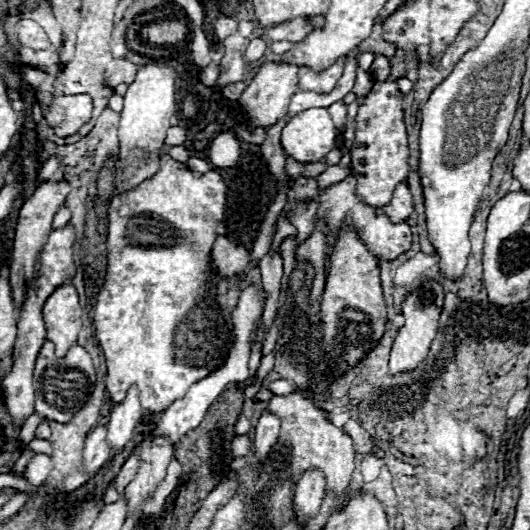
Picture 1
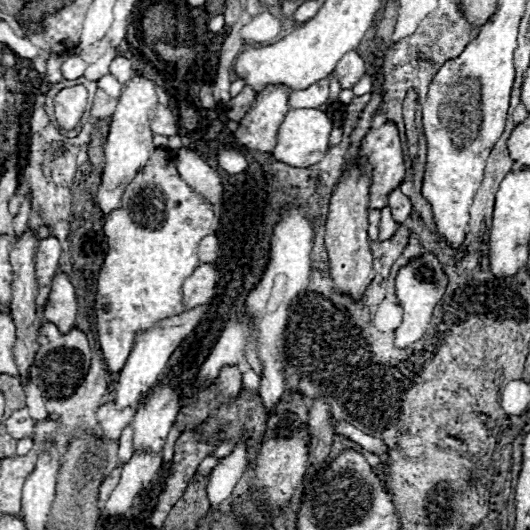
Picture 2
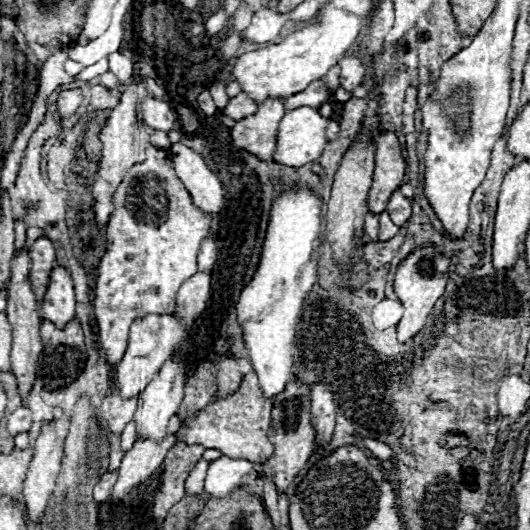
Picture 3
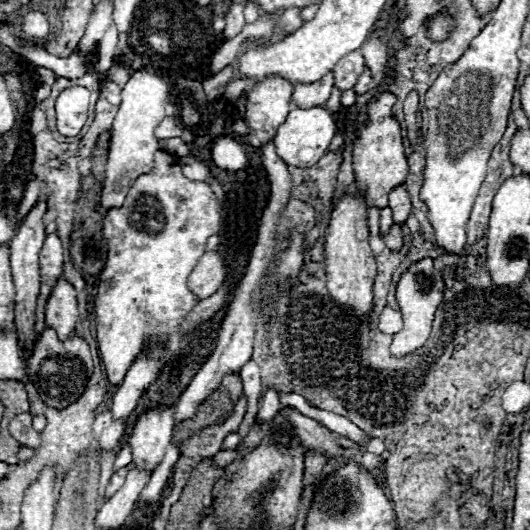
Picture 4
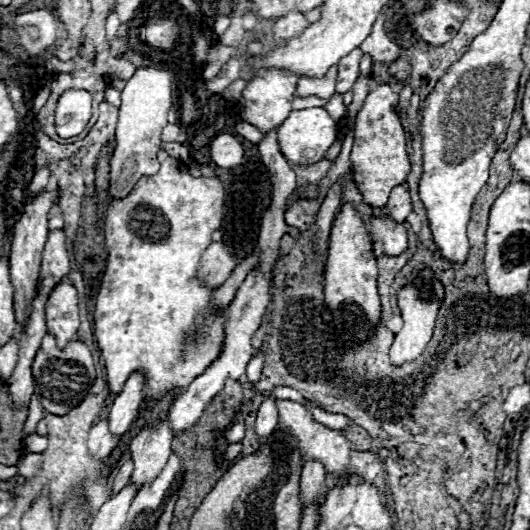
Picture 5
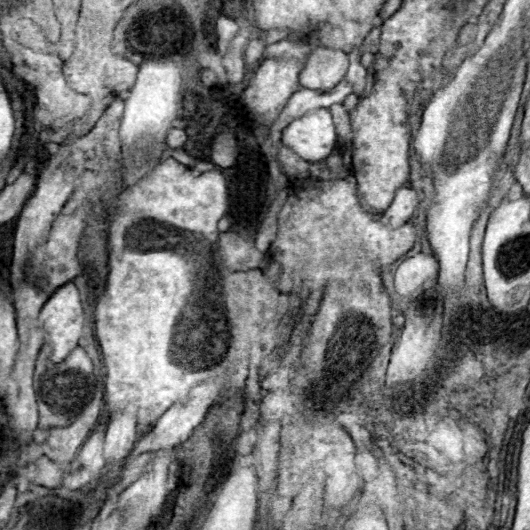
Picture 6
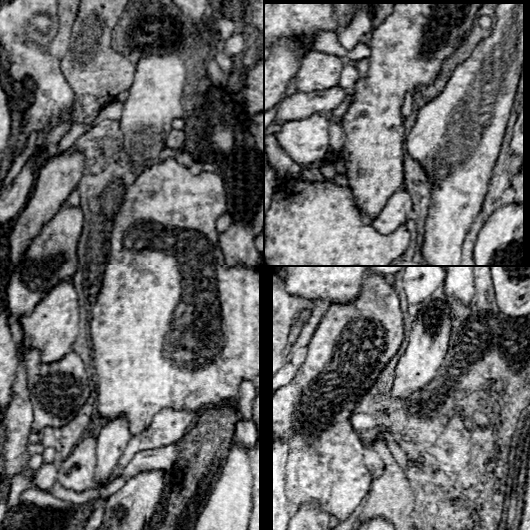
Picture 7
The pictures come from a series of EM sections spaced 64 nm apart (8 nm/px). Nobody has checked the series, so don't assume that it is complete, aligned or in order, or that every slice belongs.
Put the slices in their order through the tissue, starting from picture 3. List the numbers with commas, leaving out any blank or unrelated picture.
3, 2, 4, 5, 1, 6, 7

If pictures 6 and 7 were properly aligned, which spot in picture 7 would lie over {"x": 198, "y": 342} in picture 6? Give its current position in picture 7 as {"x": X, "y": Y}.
{"x": 192, "y": 341}

